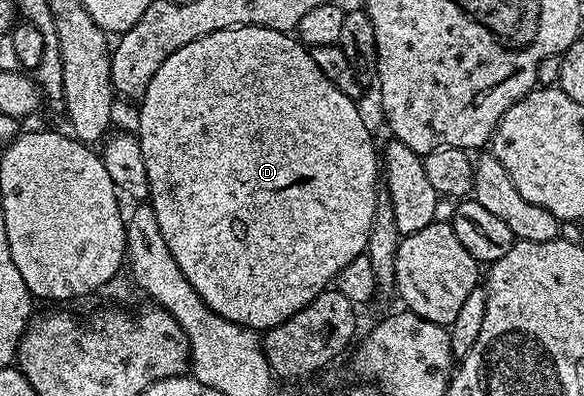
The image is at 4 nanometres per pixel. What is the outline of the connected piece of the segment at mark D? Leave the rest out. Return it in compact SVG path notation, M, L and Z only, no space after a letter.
M257 25L223 29L202 39L194 39L194 43L178 47L178 51L174 51L174 55L170 55L170 59L166 59L158 71L154 71L150 87L146 87L138 101L138 136L142 163L146 163L148 201L175 263L178 263L194 291L205 301L206 307L222 319L253 331L272 329L290 319L290 315L302 311L302 307L306 307L335 282L346 263L367 250L378 188L378 149L372 146L372 133L356 104L353 98L342 95L342 91L338 91L338 87L326 79L318 63L314 63L311 52L292 33Z

